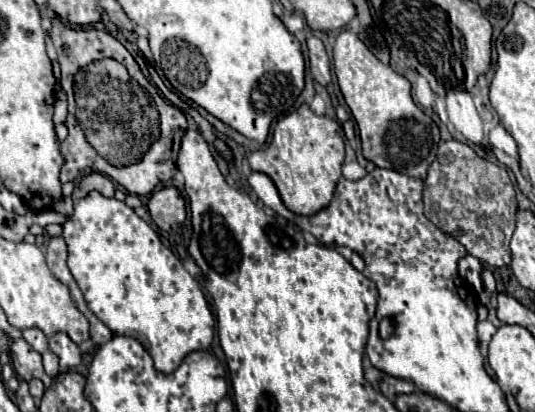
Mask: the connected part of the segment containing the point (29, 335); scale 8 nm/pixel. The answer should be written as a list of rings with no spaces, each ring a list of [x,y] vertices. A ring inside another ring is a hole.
[[[31,327],[31,329],[23,329],[21,333],[23,333],[23,339],[25,339],[35,351],[39,351],[39,353],[47,351],[47,337],[45,337],[45,333],[43,333],[41,329]]]

